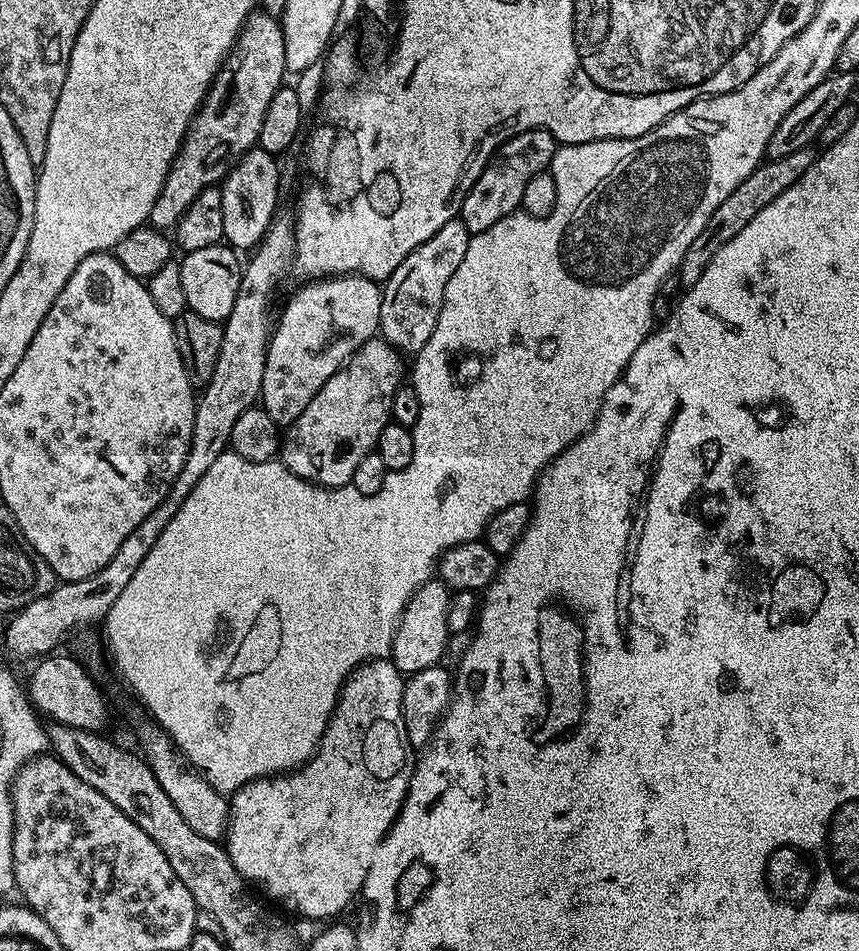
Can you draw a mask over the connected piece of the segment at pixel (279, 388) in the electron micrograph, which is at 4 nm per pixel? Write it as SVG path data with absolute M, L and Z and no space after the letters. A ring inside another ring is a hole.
M330 276L305 283L305 288L300 288L288 300L288 305L284 308L284 313L279 313L278 319L275 321L272 329L272 339L268 342L268 353L266 354L266 370L262 374L262 390L260 391L259 403L266 410L266 414L270 414L270 418L274 418L274 422L281 426L293 424L298 418L298 414L302 414L302 410L306 410L306 406L310 406L310 398L314 398L314 394L318 394L318 390L322 390L322 386L326 386L326 382L330 382L330 378L338 371L347 360L351 358L356 351L366 343L367 340L373 339L380 330L380 293L381 285L375 280L366 278L365 276Z

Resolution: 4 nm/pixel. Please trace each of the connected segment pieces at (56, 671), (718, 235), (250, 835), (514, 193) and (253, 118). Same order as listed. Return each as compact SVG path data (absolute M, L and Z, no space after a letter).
M49 654L35 661L36 669L28 680L28 688L26 687L27 699L37 713L41 712L41 717L49 716L47 719L51 723L99 733L100 727L108 720L108 708L104 705L95 682L88 677L89 669L79 659L76 661L72 656L60 655Z
M807 147L794 150L794 154L786 154L786 158L765 159L750 173L746 182L742 182L742 186L738 186L738 190L734 190L734 194L730 194L730 198L726 198L726 202L722 202L718 210L714 210L714 214L710 214L710 222L702 230L702 234L698 234L694 242L690 242L690 250L686 250L678 269L681 285L698 282L698 278L702 278L702 270L710 266L710 258L714 258L714 254L718 254L718 250L722 250L722 246L730 242L734 234L738 234L738 230L746 227L746 222L750 222L750 218L754 218L754 214L758 214L762 206L770 206L770 202L774 202L774 198L778 198L782 190L790 190L790 186L794 186L794 182L798 182L798 178L802 178L802 174L810 170L817 158L817 153L812 151L811 147Z
M390 658L368 660L365 664L360 664L350 673L348 681L341 686L336 708L332 711L330 722L322 734L320 744L316 747L314 755L307 762L301 764L298 770L278 776L269 776L262 780L255 780L231 793L228 805L228 835L226 837L226 847L230 862L234 862L238 874L255 885L269 901L271 901L270 899L277 900L281 904L279 907L285 913L297 912L298 915L305 916L308 920L324 920L320 922L328 922L333 918L339 917L336 915L355 896L357 899L361 895L366 882L366 870L370 868L370 858L374 858L374 850L378 850L382 838L386 838L386 834L392 829L392 823L398 818L400 807L404 805L404 799L408 793L410 778L412 777L414 749L411 742L406 738L406 726L402 722L402 690L404 689L405 679L405 673L399 672Z
M531 128L495 149L490 156L492 161L481 170L480 177L473 182L464 201L461 204L459 201L458 218L464 223L466 230L470 234L485 232L490 230L490 226L494 226L494 222L502 222L502 218L517 211L530 178L534 178L534 174L539 172L549 171L557 147L558 141L545 128Z
M263 10L252 12L238 34L236 45L225 58L224 67L212 80L210 90L188 128L180 153L174 158L166 174L166 182L162 182L162 194L158 194L154 202L154 210L150 210L148 215L148 224L151 227L161 230L175 229L182 216L190 210L190 204L194 202L194 198L198 198L202 190L217 187L240 157L251 148L257 147L262 130L262 118L266 118L270 98L274 98L274 94L285 83L284 76L286 77L286 46L280 23L277 17Z

